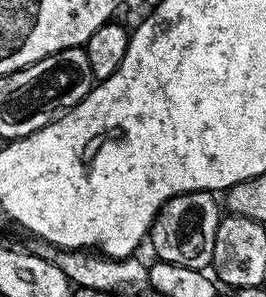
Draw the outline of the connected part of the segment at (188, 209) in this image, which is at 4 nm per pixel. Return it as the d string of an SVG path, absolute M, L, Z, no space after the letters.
M191 191L170 197L152 223L150 244L155 258L161 263L186 265L186 269L204 271L211 268L214 257L214 233L222 218L222 203L213 192Z

